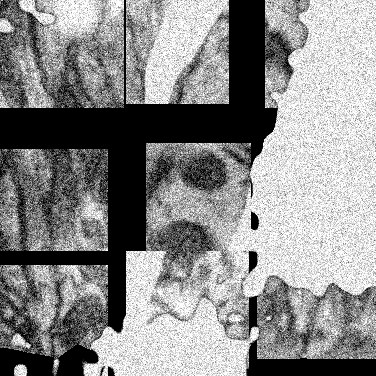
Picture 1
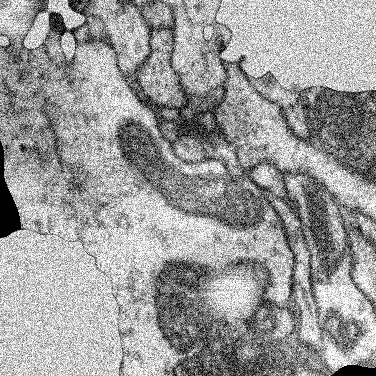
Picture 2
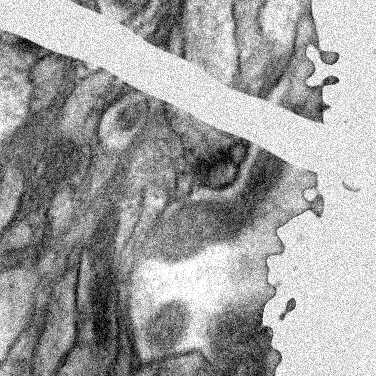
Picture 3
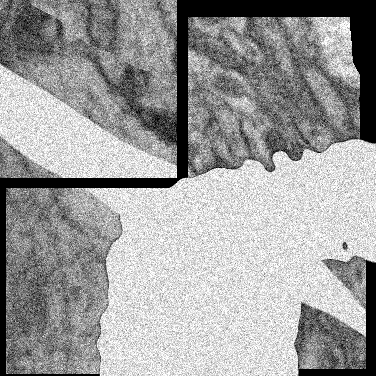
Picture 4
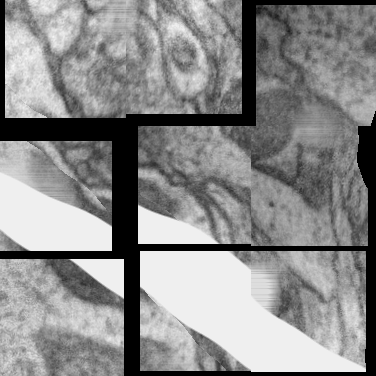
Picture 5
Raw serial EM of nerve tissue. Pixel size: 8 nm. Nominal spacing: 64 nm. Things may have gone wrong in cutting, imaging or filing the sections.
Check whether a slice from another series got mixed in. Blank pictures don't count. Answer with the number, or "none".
none

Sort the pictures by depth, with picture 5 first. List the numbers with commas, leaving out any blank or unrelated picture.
5, 2, 3, 4, 1

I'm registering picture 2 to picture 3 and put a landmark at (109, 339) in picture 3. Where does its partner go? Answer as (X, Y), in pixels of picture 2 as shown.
(318, 283)

